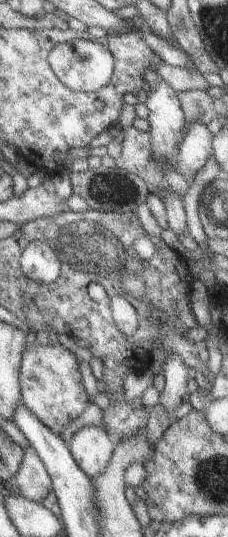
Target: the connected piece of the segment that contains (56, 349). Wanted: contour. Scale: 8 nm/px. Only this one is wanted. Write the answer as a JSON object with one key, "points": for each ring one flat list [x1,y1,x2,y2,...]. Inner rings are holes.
{"points":[[24,344,18,364,18,384,21,403,50,432,59,435,70,419,79,416,88,405,88,395,78,372,78,358,60,344]]}

